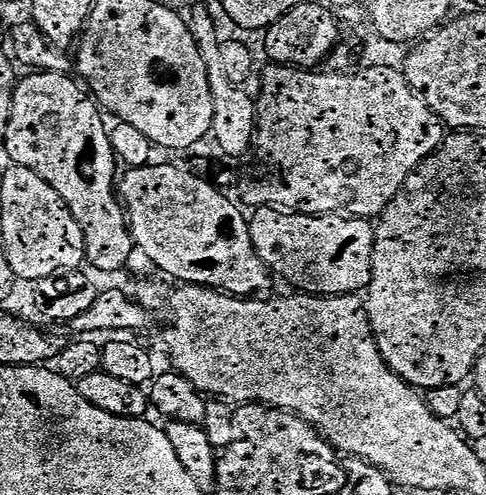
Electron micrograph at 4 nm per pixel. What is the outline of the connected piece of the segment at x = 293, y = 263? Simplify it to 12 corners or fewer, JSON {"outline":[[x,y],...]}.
{"outline":[[274,207],[250,214],[272,274],[320,297],[371,284],[375,225]]}

